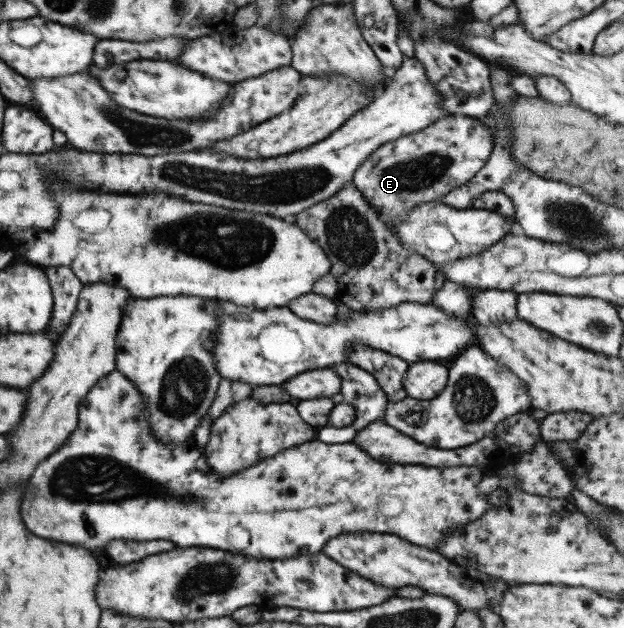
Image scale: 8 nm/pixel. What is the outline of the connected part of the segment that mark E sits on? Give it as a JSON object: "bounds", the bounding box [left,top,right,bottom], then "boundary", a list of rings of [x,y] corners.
{"bounds":[350,114,492,222],"boundary":[[[448,114],[428,124],[423,130],[398,136],[398,139],[376,148],[357,167],[350,183],[361,191],[374,211],[382,212],[392,222],[398,222],[398,218],[408,214],[418,203],[439,200],[454,188],[465,185],[486,164],[492,148],[492,132],[480,122],[480,119]]]}

